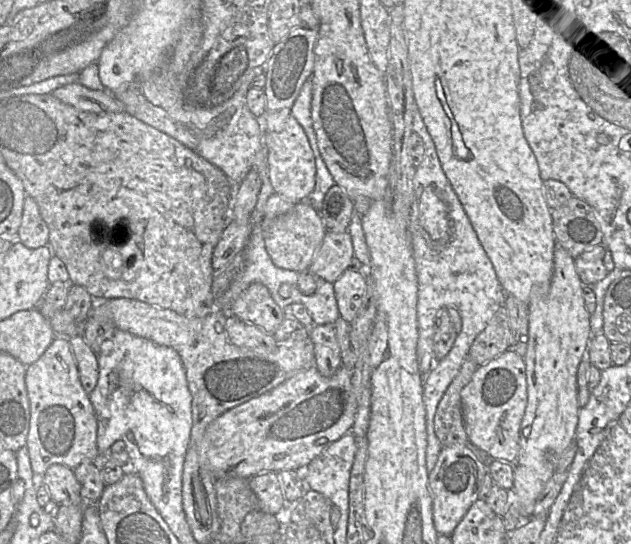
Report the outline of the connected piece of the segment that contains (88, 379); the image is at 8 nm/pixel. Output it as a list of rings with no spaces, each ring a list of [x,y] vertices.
[[[82,335],[69,339],[69,342],[78,367],[81,384],[85,392],[90,395],[98,381],[98,356],[89,347]]]

